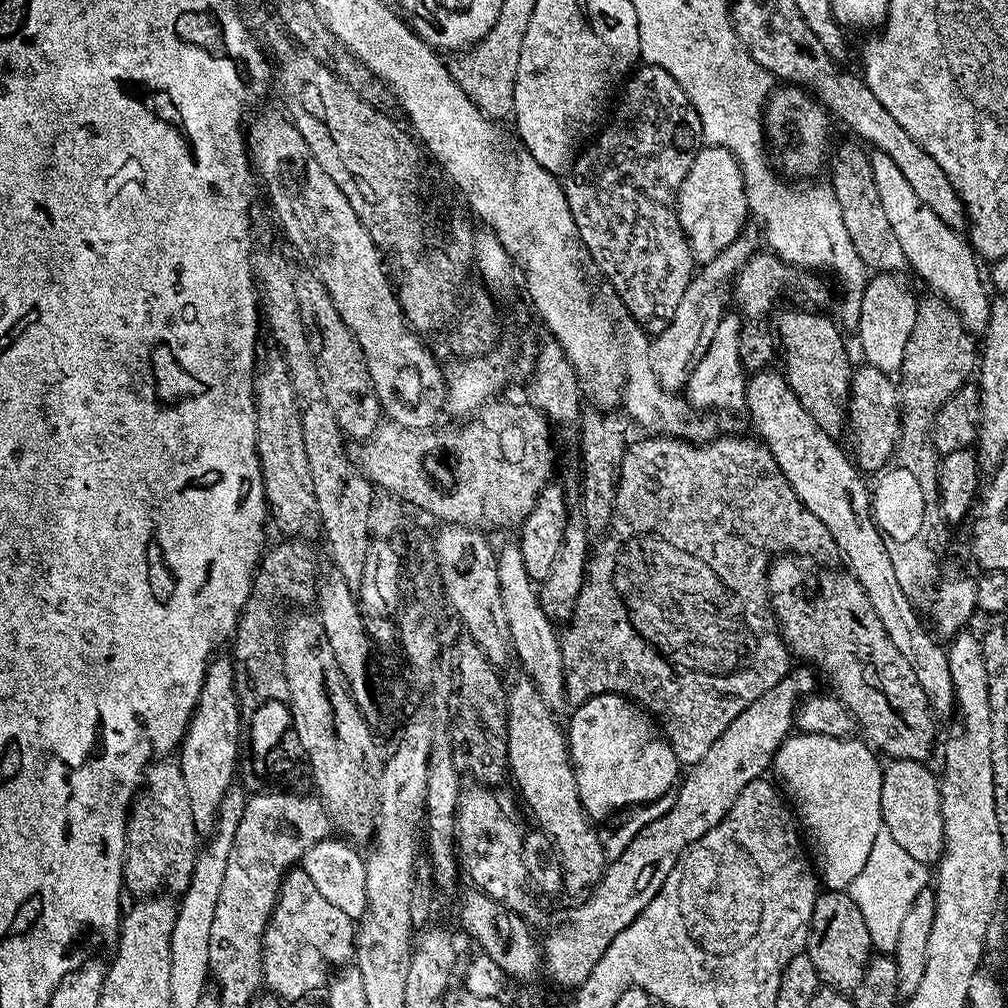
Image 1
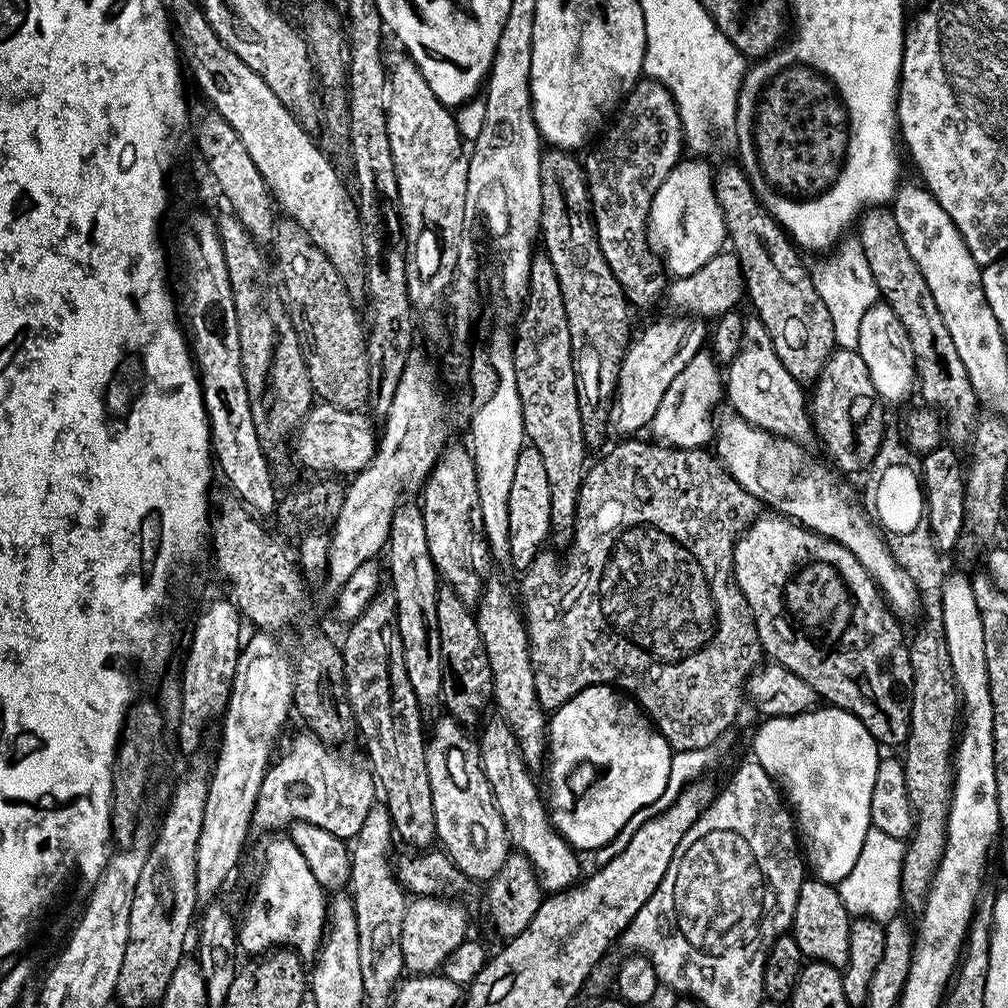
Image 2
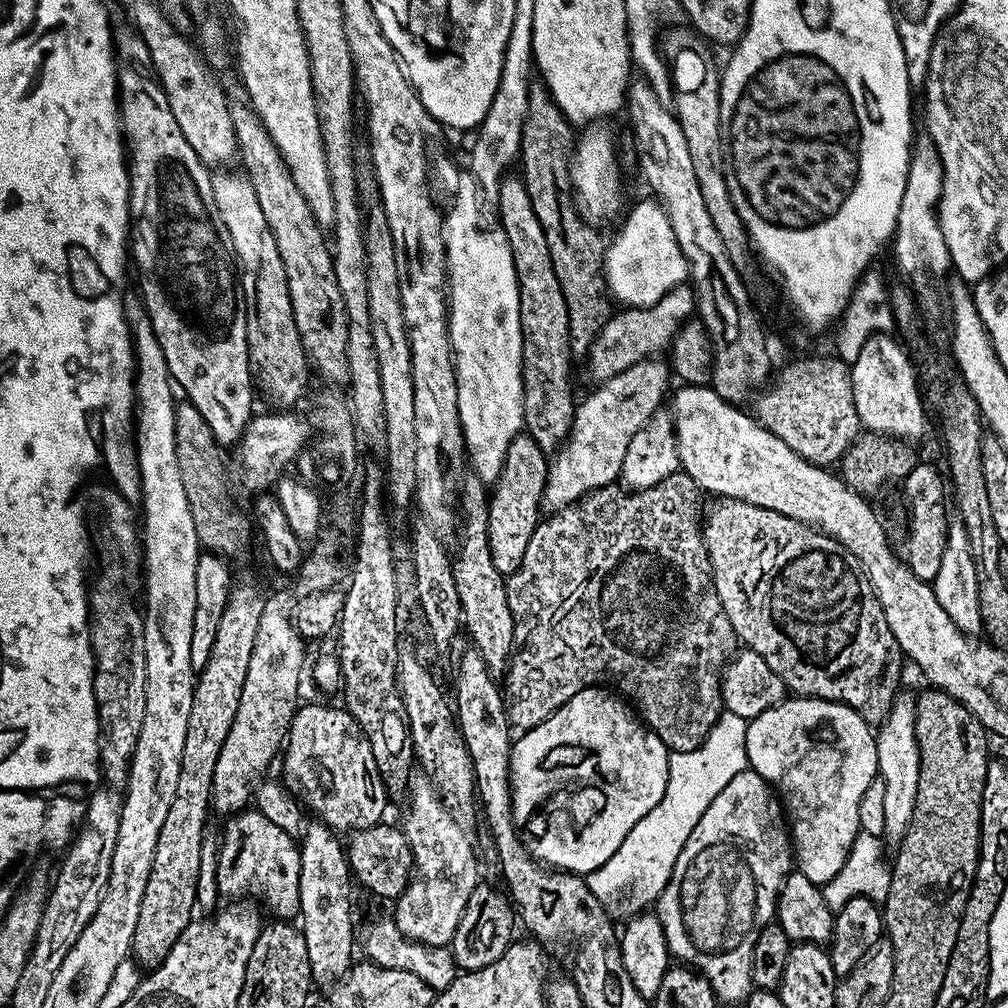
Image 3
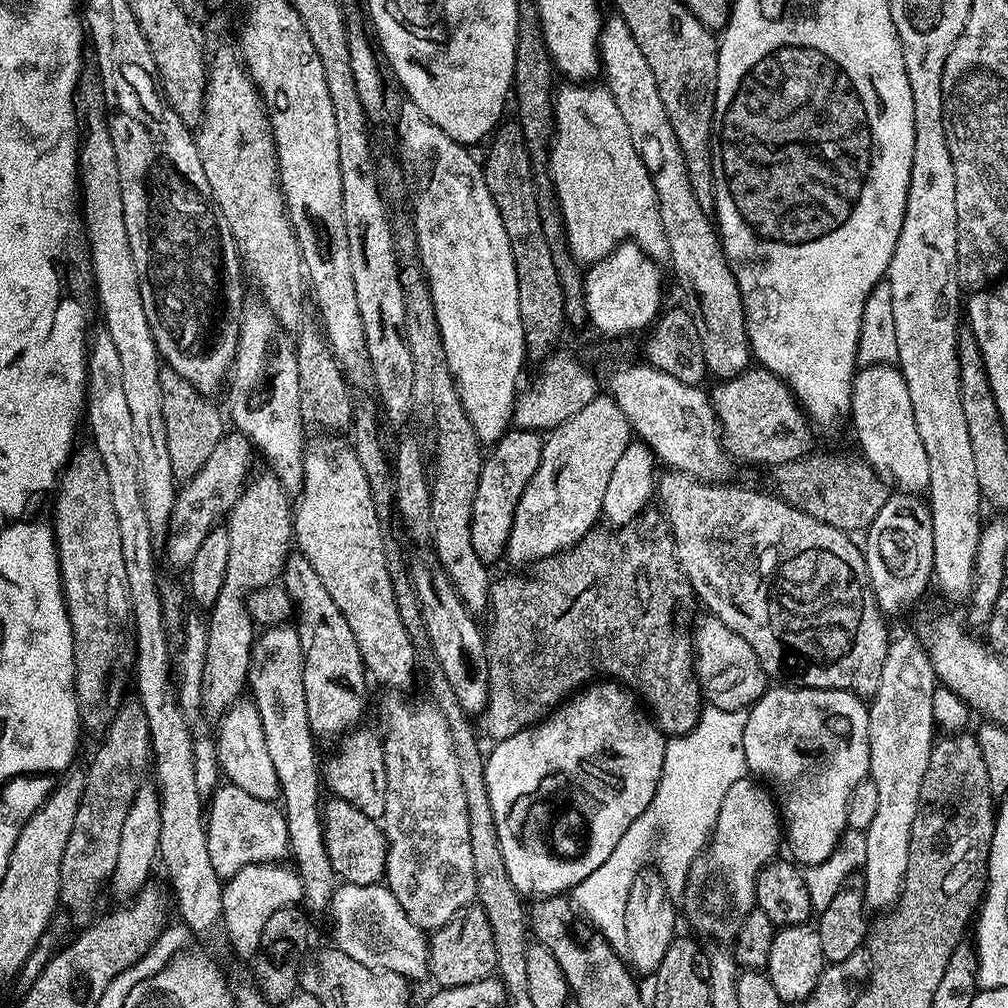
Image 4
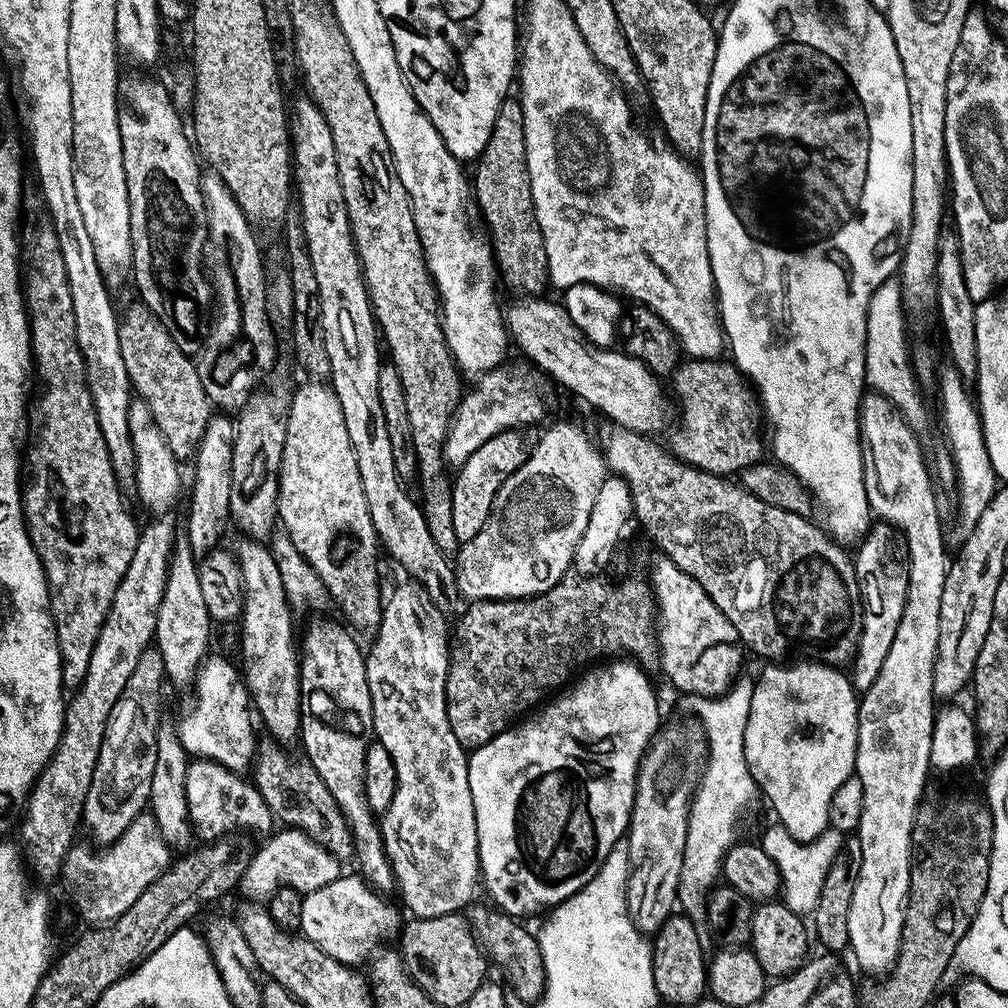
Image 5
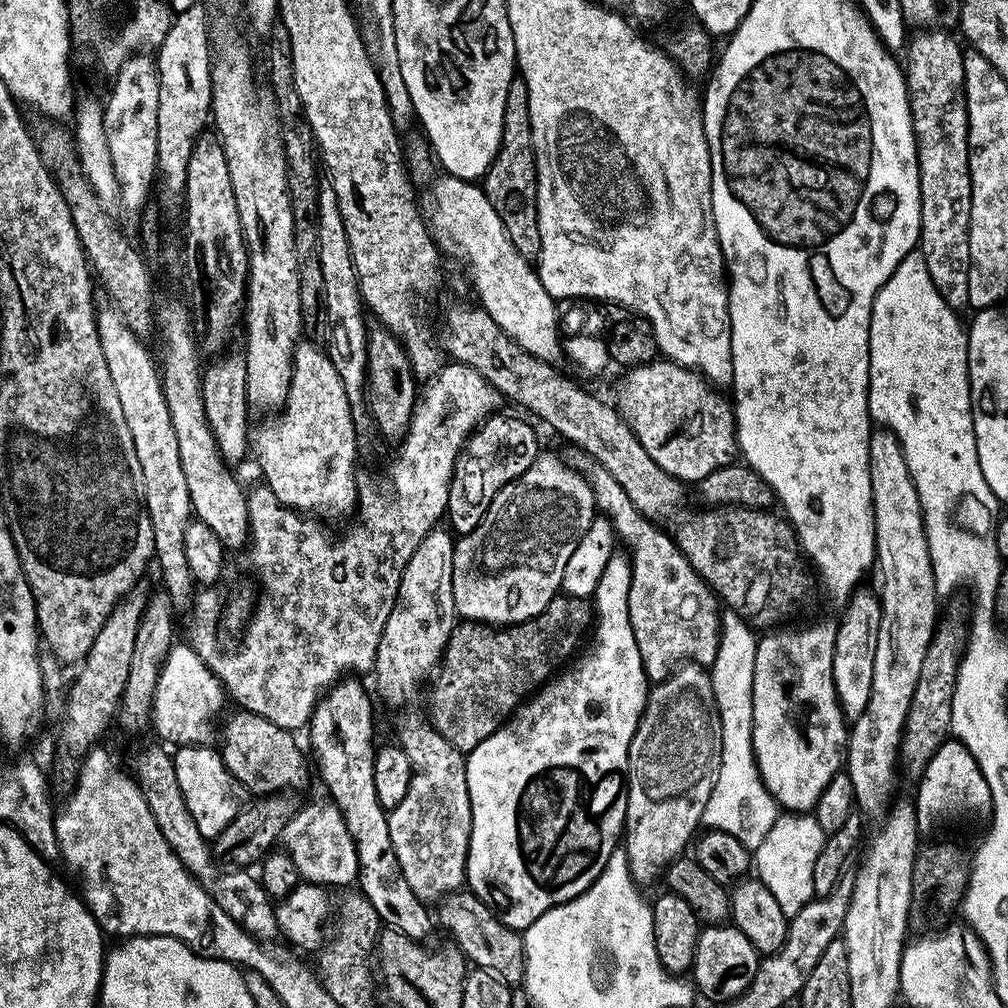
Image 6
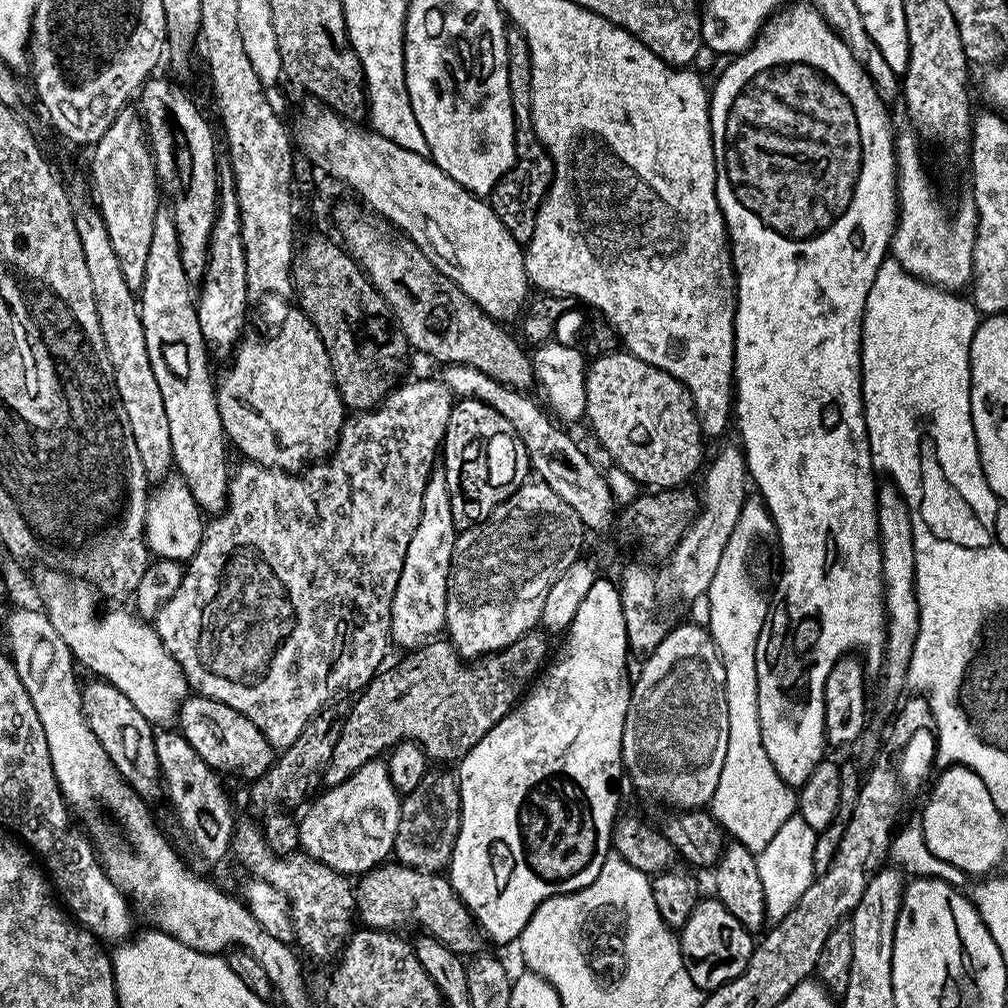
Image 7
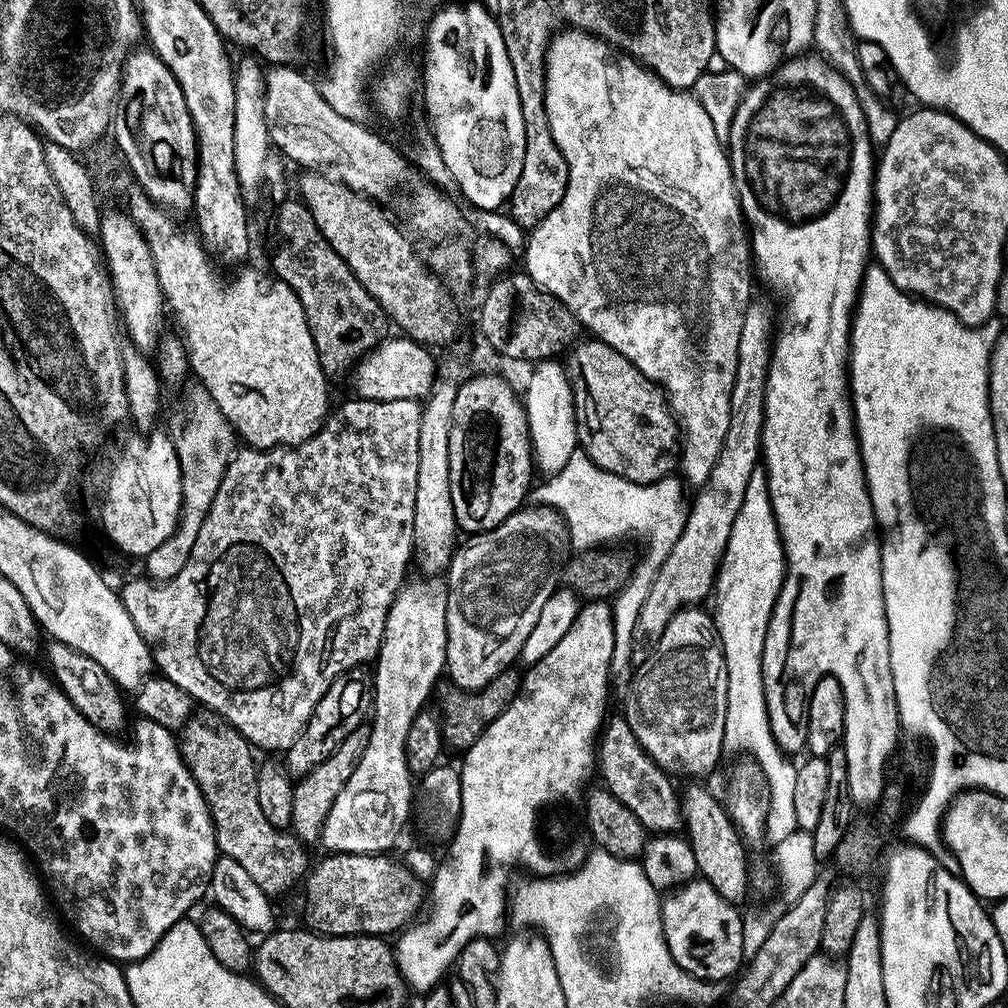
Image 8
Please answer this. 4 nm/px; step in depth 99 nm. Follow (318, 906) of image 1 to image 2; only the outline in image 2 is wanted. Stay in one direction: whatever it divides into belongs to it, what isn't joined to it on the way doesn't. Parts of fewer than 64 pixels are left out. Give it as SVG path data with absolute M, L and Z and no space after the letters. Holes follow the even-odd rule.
M276 834L271 839L264 848L264 865L256 880L256 893L244 912L244 921L240 920L238 924L238 944L241 949L254 952L250 954L268 954L274 946L280 950L291 950L302 961L308 962L319 952L326 935L326 889L315 880L302 850L294 846L291 838Z

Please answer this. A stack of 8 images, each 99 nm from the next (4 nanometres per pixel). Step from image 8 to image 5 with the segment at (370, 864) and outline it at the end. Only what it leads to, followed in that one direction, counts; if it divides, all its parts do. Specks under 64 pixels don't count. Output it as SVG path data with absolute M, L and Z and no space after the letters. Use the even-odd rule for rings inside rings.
M476 902L467 909L466 917L472 933L484 955L493 965L504 971L503 979L507 987L522 998L522 1002L535 1006L544 992L544 970L542 954L537 937L523 928L519 919L510 917L505 912L495 910L487 903Z

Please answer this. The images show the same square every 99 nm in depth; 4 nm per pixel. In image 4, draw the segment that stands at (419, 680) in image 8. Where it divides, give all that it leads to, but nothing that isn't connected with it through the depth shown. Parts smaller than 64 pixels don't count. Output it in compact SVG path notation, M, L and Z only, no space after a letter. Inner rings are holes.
M284 862L248 864L227 877L226 884L222 887L222 928L228 931L233 946L242 956L255 957L258 954L256 952L262 946L266 922L276 910L282 910L288 905L299 905L299 900L303 901L306 896L299 871L292 866L287 868Z

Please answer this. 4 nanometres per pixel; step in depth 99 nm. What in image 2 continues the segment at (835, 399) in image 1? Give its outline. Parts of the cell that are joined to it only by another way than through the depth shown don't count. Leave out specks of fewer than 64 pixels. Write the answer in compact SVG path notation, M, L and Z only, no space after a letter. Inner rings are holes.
M739 163L717 167L714 185L731 251L740 260L744 271L746 300L756 311L753 312L755 319L760 320L769 332L778 358L794 379L815 381L837 347L834 322L827 302L820 297L820 288L812 285L812 276L800 261L797 245L752 193L752 183Z

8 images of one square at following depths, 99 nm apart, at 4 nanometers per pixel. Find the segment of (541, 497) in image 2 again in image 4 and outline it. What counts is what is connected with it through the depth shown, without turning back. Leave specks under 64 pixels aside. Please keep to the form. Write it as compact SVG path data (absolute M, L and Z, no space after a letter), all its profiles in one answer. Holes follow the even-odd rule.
M509 430L491 445L492 453L483 457L480 466L478 486L474 490L472 517L470 518L470 538L474 548L486 562L492 562L496 556L505 553L508 546L508 535L514 522L514 510L518 498L538 470L542 458L544 440L540 432L527 430Z

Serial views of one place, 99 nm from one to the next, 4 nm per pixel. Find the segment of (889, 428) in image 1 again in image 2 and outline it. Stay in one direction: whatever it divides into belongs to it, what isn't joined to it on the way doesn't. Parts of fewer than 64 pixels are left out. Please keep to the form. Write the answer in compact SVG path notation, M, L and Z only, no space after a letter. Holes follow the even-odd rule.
M837 347L832 357L824 363L824 368L814 381L814 387L816 389L812 394L810 392L810 415L818 433L819 443L824 443L829 458L842 471L863 473L878 454L880 443L885 436L886 424L884 424L885 405L878 390L874 390L874 382L870 380L870 370L866 370L866 362L862 362L862 354L855 348Z

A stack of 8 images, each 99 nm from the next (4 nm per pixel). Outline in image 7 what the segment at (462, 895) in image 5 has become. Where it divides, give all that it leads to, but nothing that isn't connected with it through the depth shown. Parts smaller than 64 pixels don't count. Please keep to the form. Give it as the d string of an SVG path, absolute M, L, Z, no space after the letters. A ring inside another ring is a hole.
M433 471L428 477L426 494L422 496L422 518L418 518L418 530L414 530L410 546L406 546L406 562L402 562L402 574L394 590L390 640L395 647L397 644L400 648L419 650L445 631L448 576L452 573L457 535L454 514L450 514L450 490L446 478L443 471ZM429 770L417 788L403 797L394 856L408 868L423 872L447 869L460 829L460 785L448 772Z

